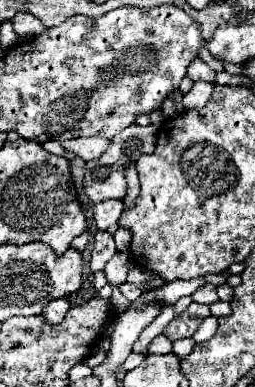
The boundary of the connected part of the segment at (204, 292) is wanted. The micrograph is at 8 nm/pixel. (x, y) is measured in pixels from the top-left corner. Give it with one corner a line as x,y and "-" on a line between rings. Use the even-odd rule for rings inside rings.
206,283
204,287
200,287
200,289
198,289
198,291
192,295
192,299
194,299
196,303
206,303
206,305
216,303
216,301
218,301
216,287
214,287
214,285
210,285
210,283

